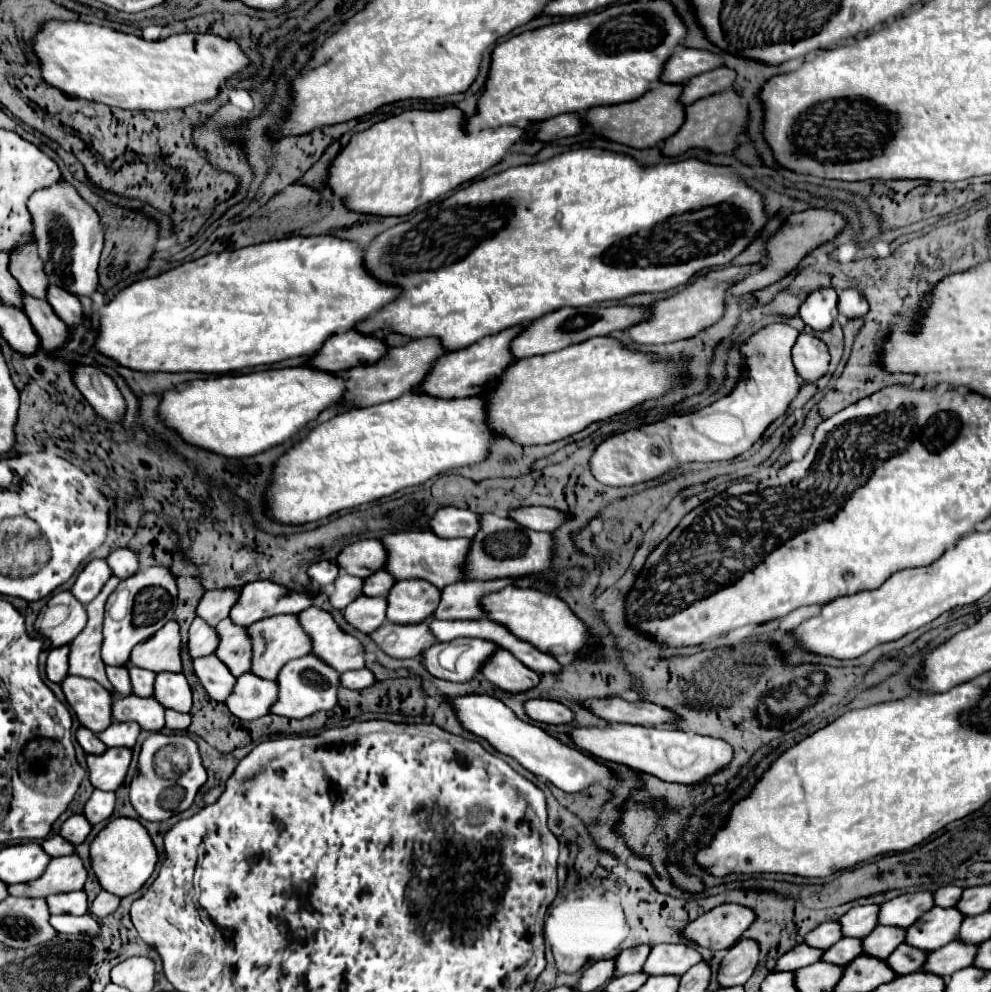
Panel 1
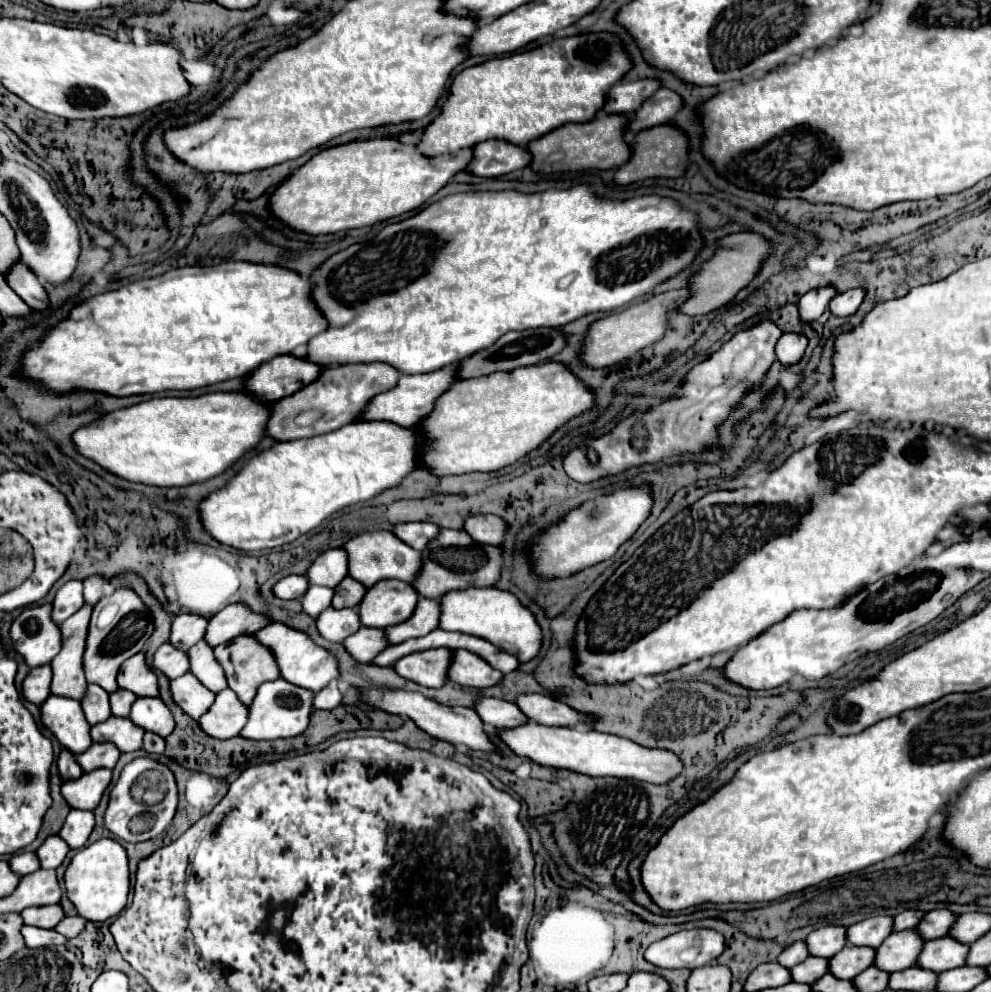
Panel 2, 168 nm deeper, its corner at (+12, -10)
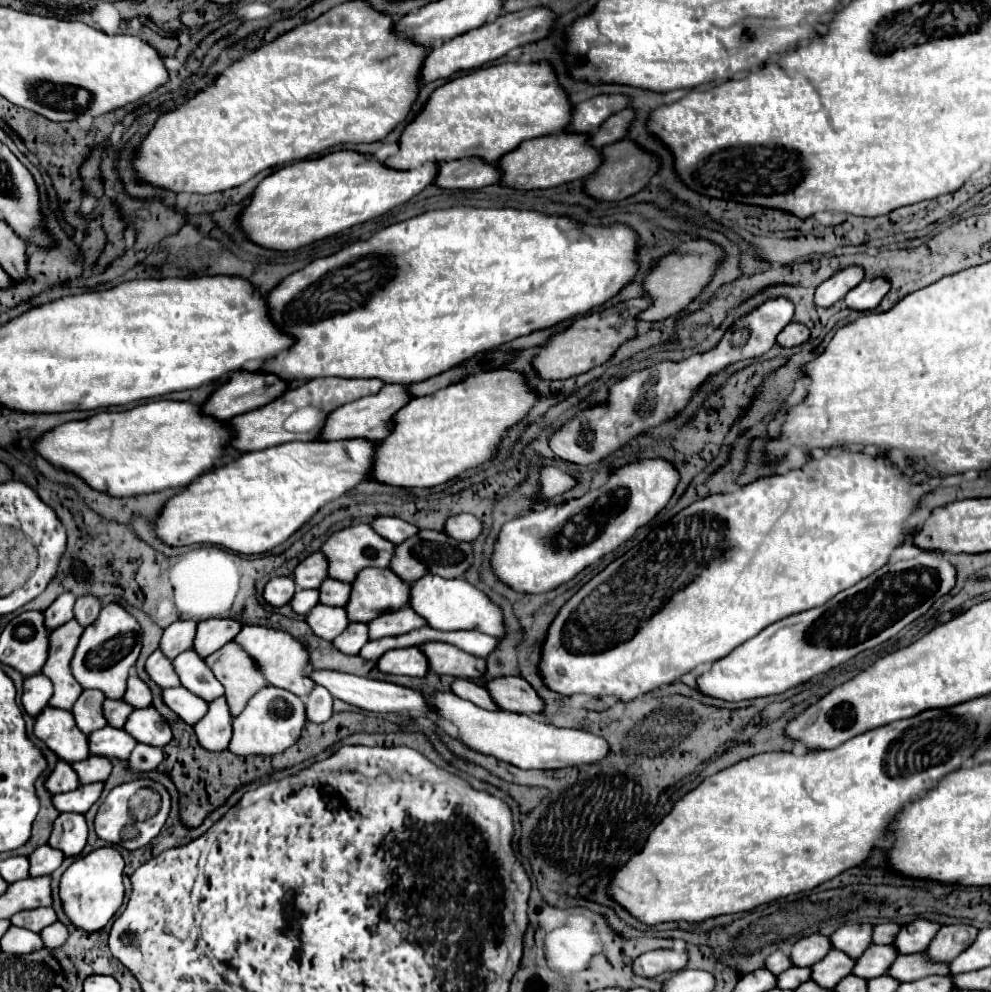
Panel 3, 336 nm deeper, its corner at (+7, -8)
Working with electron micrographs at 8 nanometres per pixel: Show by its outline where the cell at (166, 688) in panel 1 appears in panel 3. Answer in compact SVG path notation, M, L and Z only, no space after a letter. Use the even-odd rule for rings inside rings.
M147 707L147 709L135 709L125 727L123 727L137 743L143 745L153 745L153 747L165 747L171 739L173 733L169 729L169 725L165 723L165 719L157 713L155 707Z

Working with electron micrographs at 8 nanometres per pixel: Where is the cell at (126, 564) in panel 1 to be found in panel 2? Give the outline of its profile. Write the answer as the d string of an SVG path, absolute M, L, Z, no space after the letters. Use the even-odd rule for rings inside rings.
M90 575L88 579L84 579L84 599L90 605L96 605L102 597L102 587L108 583L106 577L102 575Z

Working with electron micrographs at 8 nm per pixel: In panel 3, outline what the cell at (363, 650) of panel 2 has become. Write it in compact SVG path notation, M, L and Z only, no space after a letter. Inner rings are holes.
M351 623L345 633L337 635L333 641L335 649L339 649L345 655L357 655L359 649L367 643L367 625L365 623Z

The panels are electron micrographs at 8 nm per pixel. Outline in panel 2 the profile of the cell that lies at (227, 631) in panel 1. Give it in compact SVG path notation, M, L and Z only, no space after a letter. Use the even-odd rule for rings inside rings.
M202 639L200 643L196 643L194 647L188 649L188 657L190 657L190 671L214 693L220 693L222 689L226 689L226 679L224 679L224 669L220 667L220 663L216 663L216 657L212 655L212 647Z

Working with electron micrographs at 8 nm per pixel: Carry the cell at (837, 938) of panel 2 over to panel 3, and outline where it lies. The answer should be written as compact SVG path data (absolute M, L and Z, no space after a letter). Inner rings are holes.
M807 935L793 945L789 959L793 959L793 967L811 967L817 961L821 961L829 951L831 951L829 937Z

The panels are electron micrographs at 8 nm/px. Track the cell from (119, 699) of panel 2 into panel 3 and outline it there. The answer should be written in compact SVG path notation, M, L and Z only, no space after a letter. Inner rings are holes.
M105 699L103 701L103 717L107 719L107 725L115 727L115 729L121 729L127 721L127 717L131 715L131 705L127 705L123 699Z

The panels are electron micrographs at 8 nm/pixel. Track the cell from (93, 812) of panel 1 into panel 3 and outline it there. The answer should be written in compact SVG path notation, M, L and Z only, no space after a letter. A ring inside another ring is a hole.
M61 813L49 837L49 845L59 849L65 857L77 857L87 841L87 823L85 817L79 813Z

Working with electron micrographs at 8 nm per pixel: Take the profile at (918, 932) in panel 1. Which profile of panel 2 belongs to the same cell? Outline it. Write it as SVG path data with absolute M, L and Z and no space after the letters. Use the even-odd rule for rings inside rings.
M916 929L894 931L876 949L874 965L888 973L904 971L904 969L916 965L916 955L920 955L922 947L924 947L924 939L920 939L920 933Z

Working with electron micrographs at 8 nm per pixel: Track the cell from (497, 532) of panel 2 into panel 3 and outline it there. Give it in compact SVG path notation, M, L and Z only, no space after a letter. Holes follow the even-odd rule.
M455 515L445 521L443 531L457 541L473 541L481 533L481 521L473 515Z

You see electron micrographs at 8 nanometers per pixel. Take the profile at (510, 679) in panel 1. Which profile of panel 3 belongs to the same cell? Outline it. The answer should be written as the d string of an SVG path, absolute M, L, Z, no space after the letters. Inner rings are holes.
M429 641L419 645L421 653L427 657L431 671L439 675L451 675L461 679L481 679L485 675L485 659L473 657L449 643Z

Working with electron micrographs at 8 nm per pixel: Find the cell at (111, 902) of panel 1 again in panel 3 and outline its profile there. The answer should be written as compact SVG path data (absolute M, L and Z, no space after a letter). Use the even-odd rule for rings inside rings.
M53 923L49 927L43 929L41 933L41 941L45 941L45 949L55 949L55 947L61 947L67 939L67 927L63 923Z

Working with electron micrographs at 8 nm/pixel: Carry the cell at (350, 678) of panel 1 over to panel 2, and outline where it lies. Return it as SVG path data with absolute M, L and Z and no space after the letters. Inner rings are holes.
M336 679L314 695L314 707L316 709L334 709L340 703L342 703L342 691L338 689L338 681Z

